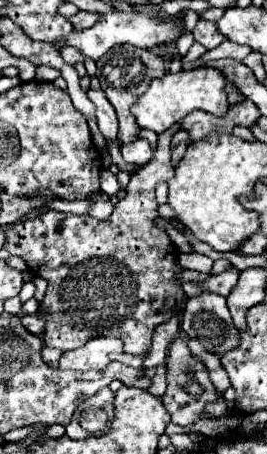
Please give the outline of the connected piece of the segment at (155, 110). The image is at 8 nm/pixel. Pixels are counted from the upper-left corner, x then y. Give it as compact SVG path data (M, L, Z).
M200 67L194 71L180 71L180 73L166 73L160 79L152 79L148 91L132 105L132 115L136 117L142 129L152 129L156 133L164 133L174 123L178 123L188 113L200 109L212 115L226 115L228 101L224 93L224 77L214 67Z

